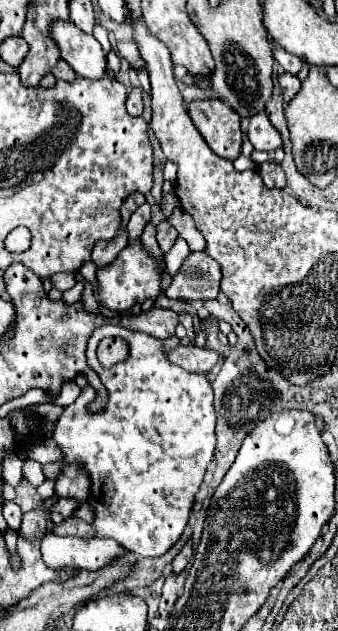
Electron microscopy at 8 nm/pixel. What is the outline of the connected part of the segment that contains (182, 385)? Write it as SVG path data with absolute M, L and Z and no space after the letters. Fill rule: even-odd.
M103 325L93 331L87 345L87 363L99 373L107 389L107 403L101 411L89 411L89 405L97 397L93 387L81 391L75 403L65 407L59 417L53 439L65 453L65 463L81 463L91 475L89 503L95 509L97 537L111 537L137 557L159 557L167 553L181 537L195 495L203 483L207 465L215 451L215 409L213 389L205 375L189 373L177 365L171 365L165 357L169 349L179 345L177 337L159 341L151 335L137 333L117 325ZM117 335L129 343L129 357L113 367L103 367L97 359L97 343L103 337Z

